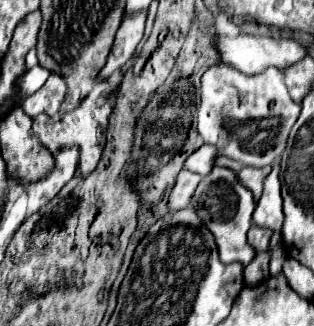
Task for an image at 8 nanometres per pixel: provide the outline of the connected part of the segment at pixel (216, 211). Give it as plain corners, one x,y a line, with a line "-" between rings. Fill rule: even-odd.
212,167
212,171
202,177
200,187
196,187
196,191
192,195
192,207
196,209
196,213
202,217
202,221
206,223
206,227
214,235
222,263
240,261
240,263
248,265
252,261
254,249
246,241
246,231
252,225
254,199
252,199
252,191
246,189
238,181
238,177
232,169

